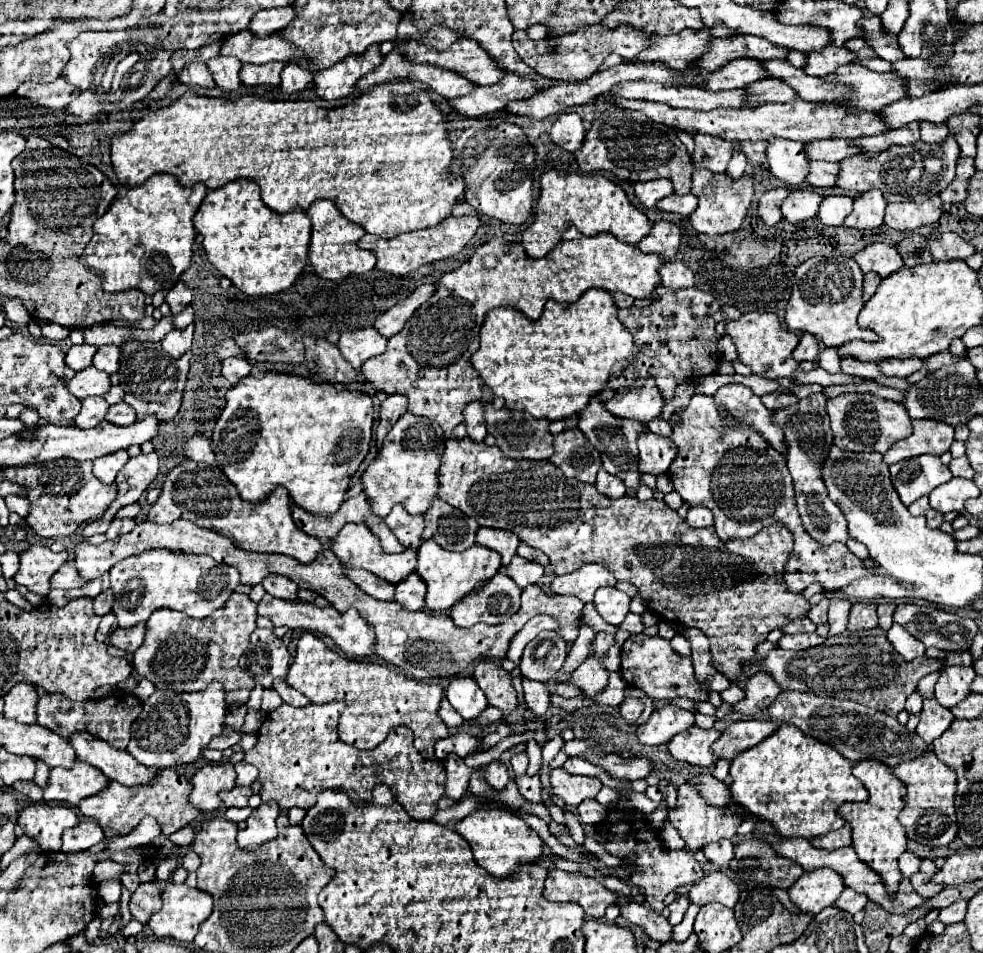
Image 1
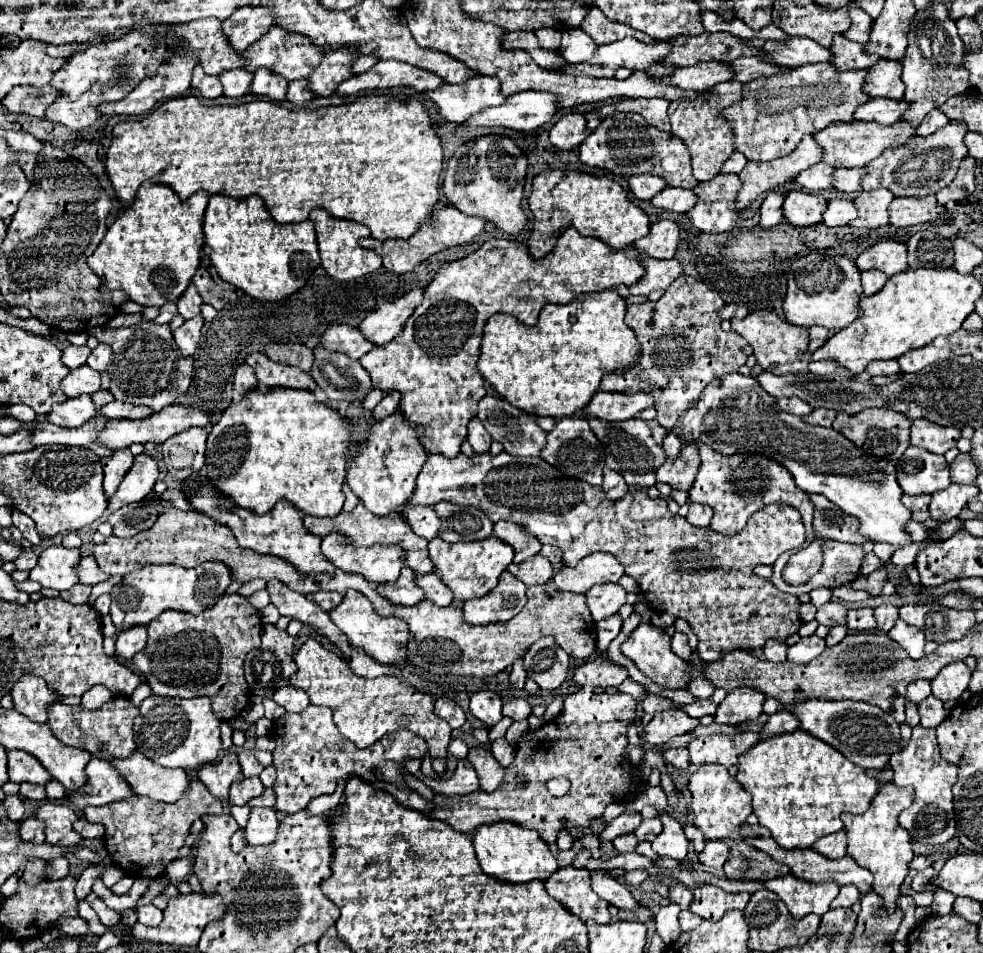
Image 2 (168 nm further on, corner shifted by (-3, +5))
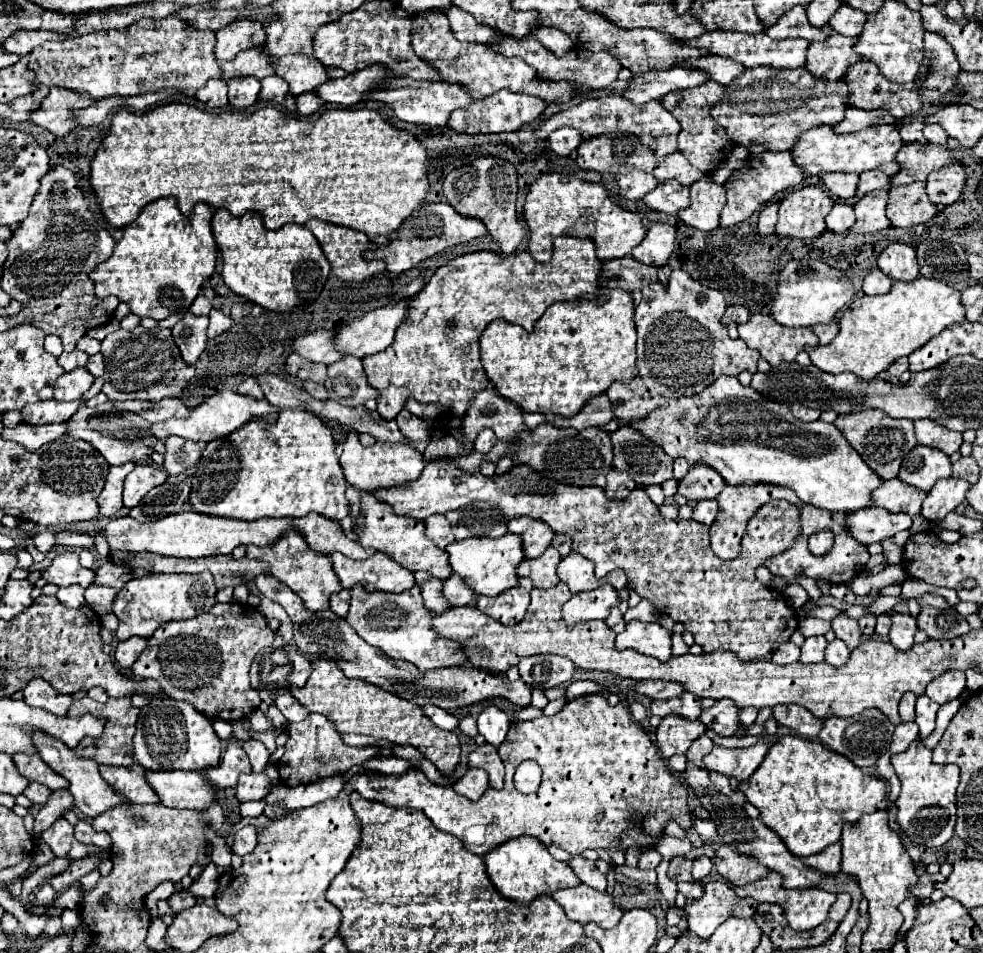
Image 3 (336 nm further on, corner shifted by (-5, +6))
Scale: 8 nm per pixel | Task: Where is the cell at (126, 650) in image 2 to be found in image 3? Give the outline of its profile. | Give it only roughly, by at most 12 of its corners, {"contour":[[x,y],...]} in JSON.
{"contour":[[130,637],[116,645],[114,661],[132,667],[146,647],[146,639]]}

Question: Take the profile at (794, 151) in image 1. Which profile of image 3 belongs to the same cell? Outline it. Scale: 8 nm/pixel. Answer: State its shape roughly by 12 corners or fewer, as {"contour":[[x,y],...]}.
{"contour":[[826,173],[824,187],[838,199],[854,197],[858,173]]}

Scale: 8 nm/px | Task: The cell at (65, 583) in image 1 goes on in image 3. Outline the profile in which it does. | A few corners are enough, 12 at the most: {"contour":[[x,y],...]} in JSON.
{"contour":[[104,563],[96,571],[96,585],[122,589],[132,579],[124,565]]}

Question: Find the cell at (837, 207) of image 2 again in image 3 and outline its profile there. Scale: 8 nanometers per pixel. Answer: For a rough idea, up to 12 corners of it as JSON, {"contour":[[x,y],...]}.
{"contour":[[836,203],[826,217],[834,233],[854,225],[854,207]]}

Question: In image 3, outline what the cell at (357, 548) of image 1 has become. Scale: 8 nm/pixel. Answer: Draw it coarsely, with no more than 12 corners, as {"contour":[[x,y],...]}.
{"contour":[[380,551],[364,561],[332,553],[344,589],[402,593],[410,569]]}

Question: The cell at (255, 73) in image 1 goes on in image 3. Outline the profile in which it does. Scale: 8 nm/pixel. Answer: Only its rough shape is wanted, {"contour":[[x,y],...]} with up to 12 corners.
{"contour":[[276,75],[262,81],[262,101],[296,111],[288,83]]}

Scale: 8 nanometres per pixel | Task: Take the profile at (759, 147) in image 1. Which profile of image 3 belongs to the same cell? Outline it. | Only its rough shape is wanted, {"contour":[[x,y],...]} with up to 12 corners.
{"contour":[[746,69],[712,117],[748,147],[788,151],[836,125],[848,83]]}

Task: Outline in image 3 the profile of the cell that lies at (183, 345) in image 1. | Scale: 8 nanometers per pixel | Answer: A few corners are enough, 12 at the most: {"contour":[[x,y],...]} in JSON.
{"contour":[[186,313],[172,327],[184,363],[206,347],[208,317]]}

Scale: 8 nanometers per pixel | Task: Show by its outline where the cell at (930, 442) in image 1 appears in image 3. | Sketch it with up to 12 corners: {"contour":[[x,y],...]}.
{"contour":[[916,421],[920,445],[946,455],[962,445],[962,433],[936,421]]}

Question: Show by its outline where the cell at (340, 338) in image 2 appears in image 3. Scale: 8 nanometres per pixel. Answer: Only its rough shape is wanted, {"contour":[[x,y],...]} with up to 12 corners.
{"contour":[[320,329],[292,341],[306,361],[332,365],[342,359],[332,333]]}

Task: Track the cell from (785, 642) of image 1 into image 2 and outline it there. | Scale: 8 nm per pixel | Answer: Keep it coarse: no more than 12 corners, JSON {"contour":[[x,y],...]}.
{"contour":[[806,636],[788,646],[794,664],[814,660],[824,648],[824,638]]}

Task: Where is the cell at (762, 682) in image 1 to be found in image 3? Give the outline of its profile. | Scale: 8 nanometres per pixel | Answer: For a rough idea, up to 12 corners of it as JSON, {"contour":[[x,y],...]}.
{"contour":[[716,701],[698,717],[708,729],[730,737],[740,727],[738,709]]}

